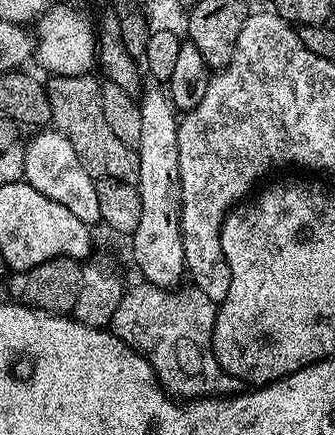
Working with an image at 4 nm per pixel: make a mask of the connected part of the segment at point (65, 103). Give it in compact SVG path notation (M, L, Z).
M51 75L45 81L50 107L50 124L68 142L72 142L72 150L76 150L76 158L80 158L80 166L88 170L95 181L115 180L125 184L137 185L140 178L140 158L131 145L120 142L116 134L108 127L102 109L102 84L93 80L93 75L56 76Z

